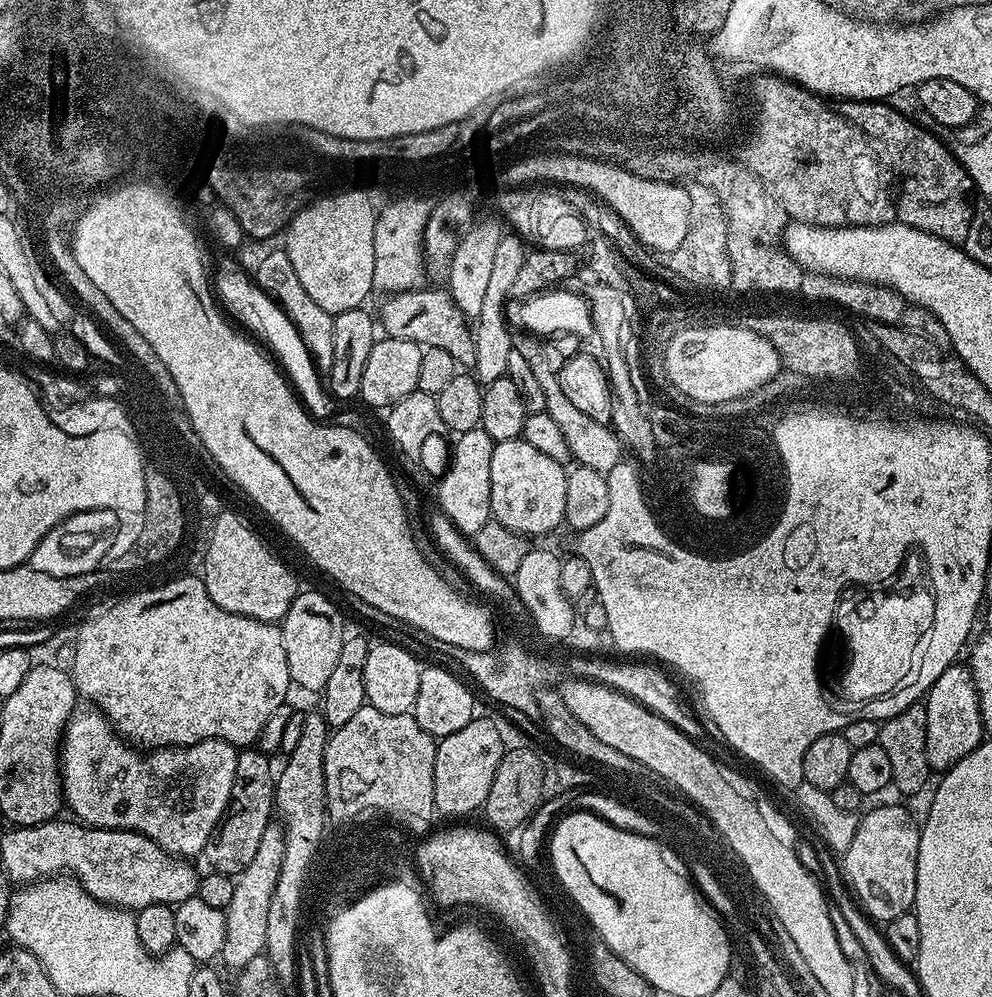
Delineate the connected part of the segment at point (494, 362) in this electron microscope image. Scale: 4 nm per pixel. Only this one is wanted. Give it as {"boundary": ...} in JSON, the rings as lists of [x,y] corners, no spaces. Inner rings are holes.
{"boundary":[[[508,232],[501,237],[497,253],[494,254],[493,269],[485,291],[485,299],[482,301],[481,313],[474,322],[475,362],[472,368],[481,385],[487,386],[490,382],[507,375],[510,354],[514,350],[514,336],[508,330],[505,307],[526,255],[525,245],[519,236]]]}

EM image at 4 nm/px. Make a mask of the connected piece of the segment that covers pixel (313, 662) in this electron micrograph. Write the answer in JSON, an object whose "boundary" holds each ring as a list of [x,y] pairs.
{"boundary":[[[300,590],[285,614],[280,629],[282,642],[286,646],[286,666],[290,670],[292,684],[305,688],[308,692],[323,693],[346,635],[339,610],[322,593]]]}

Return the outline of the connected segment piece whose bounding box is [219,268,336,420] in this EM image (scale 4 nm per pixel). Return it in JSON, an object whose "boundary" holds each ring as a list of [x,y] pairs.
{"boundary":[[[219,269],[220,293],[228,308],[232,308],[236,319],[244,326],[250,326],[263,335],[268,344],[269,351],[281,366],[285,377],[295,390],[300,402],[307,408],[309,415],[316,420],[326,420],[336,406],[335,399],[325,388],[321,373],[306,350],[301,335],[298,334],[288,315],[280,308],[276,301],[269,298],[265,292],[256,285],[251,275],[244,274],[243,269]]]}

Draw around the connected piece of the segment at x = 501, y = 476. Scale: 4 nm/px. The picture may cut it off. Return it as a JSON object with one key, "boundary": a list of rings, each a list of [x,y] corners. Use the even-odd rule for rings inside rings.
{"boundary":[[[523,438],[497,444],[494,458],[490,458],[492,515],[499,524],[521,536],[544,536],[564,524],[567,481],[565,465],[546,458],[546,454],[534,450]]]}

